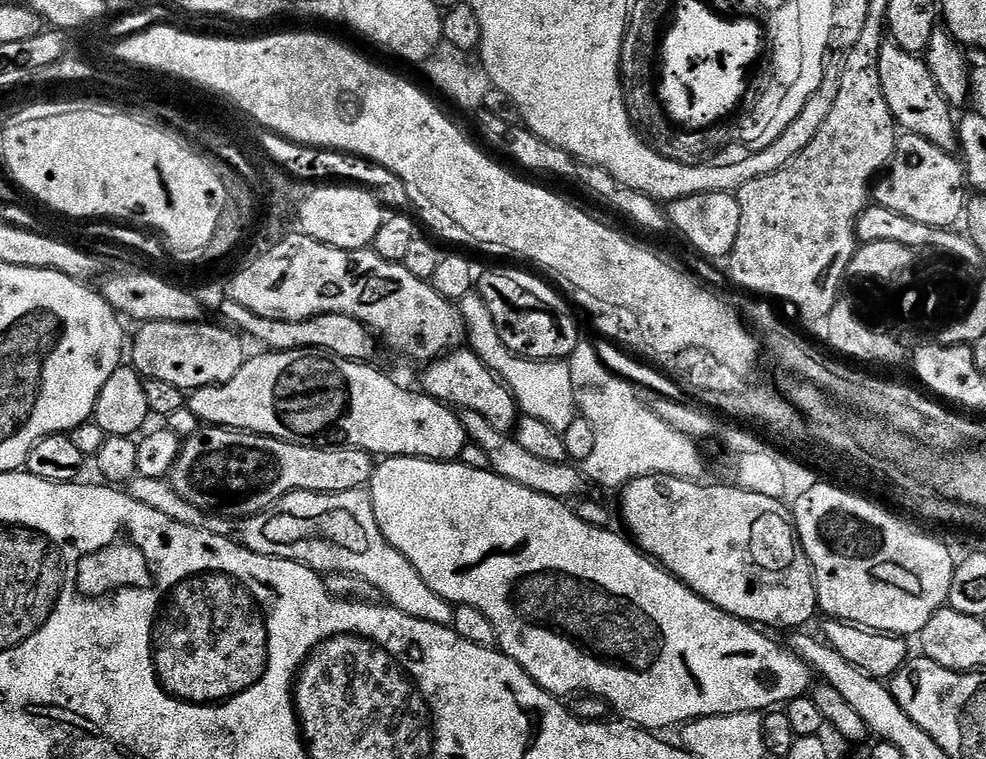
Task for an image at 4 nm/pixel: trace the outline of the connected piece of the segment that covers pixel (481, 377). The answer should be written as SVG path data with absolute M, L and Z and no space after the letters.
M457 346L450 352L425 363L423 387L435 395L442 404L456 410L467 410L482 414L490 426L499 432L511 433L517 426L518 409L512 391L503 384L500 377L492 372L478 354L474 354L467 346Z

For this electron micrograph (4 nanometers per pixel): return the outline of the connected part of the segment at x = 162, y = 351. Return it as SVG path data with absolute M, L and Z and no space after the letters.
M141 323L137 327L140 329L137 330L136 337L133 340L131 337L130 340L131 367L147 379L170 382L170 386L178 386L185 390L224 384L230 378L234 378L234 374L238 374L238 370L244 365L246 359L244 344L235 331L208 323Z

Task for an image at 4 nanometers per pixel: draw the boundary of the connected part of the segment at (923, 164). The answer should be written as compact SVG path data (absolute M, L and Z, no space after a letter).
M904 134L897 139L891 164L875 181L874 200L886 210L910 218L910 222L922 222L922 226L931 228L952 228L959 220L961 223L966 212L964 188L965 167L952 152L944 152L921 136Z

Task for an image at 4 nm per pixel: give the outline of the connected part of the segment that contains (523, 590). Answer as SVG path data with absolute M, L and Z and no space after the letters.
M394 456L384 458L379 461L372 469L372 478L370 481L370 495L372 498L372 509L374 510L374 518L378 522L378 526L382 530L382 534L386 538L386 542L390 546L394 546L394 550L398 550L403 554L410 566L414 566L414 570L418 570L418 574L422 574L422 582L426 582L426 586L430 586L430 590L434 590L434 594L438 594L444 600L451 602L453 606L458 604L466 604L474 606L478 610L482 610L482 614L486 614L486 618L490 618L490 626L494 626L494 634L496 635L496 643L499 651L504 652L510 658L514 658L514 662L518 662L518 666L522 666L522 670L526 670L526 674L530 674L530 678L538 686L545 688L547 692L552 693L557 698L565 698L571 692L593 692L596 696L601 696L614 711L617 712L621 721L634 724L638 728L646 728L649 730L660 730L656 728L668 728L671 724L675 726L683 725L689 720L694 720L702 716L721 716L722 714L738 714L739 712L758 712L763 713L765 710L775 709L777 706L787 705L788 701L796 700L799 696L805 695L811 689L814 683L814 673L806 662L802 662L792 653L791 648L780 644L776 640L771 640L767 631L761 630L759 627L753 626L746 620L739 620L737 616L732 616L728 612L724 612L720 608L716 608L710 602L706 602L698 594L694 594L684 585L681 580L677 580L670 572L665 572L655 560L644 555L631 539L623 540L619 535L619 531L613 530L607 532L601 528L594 526L586 526L586 522L582 522L582 518L576 516L575 511L562 500L555 500L546 494L538 494L534 490L526 490L526 486L518 486L514 482L510 482L506 478L502 478L496 472L491 470L474 470L470 466L459 462L445 462L443 460L420 460L416 456Z

